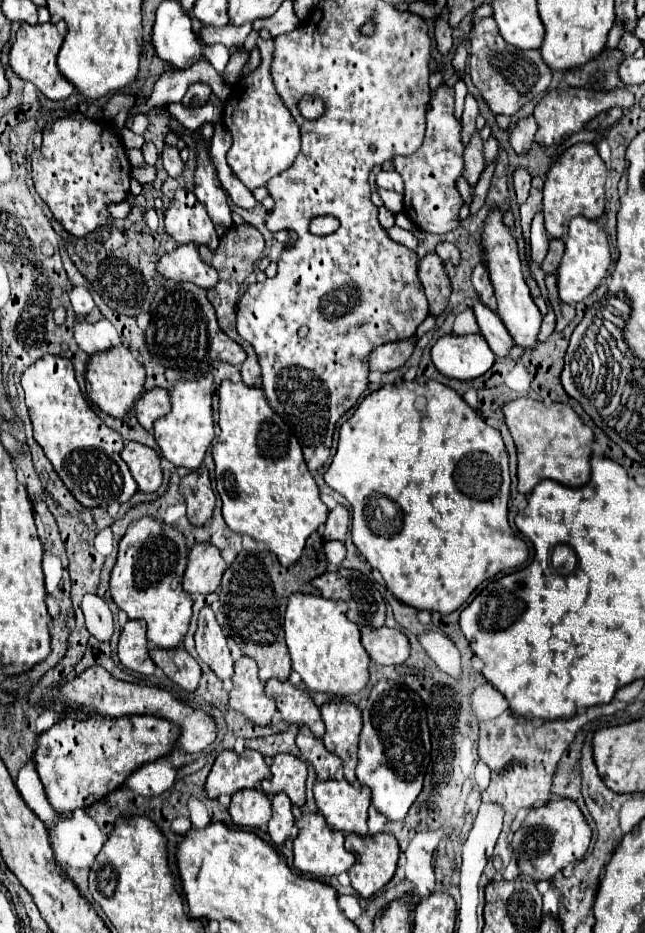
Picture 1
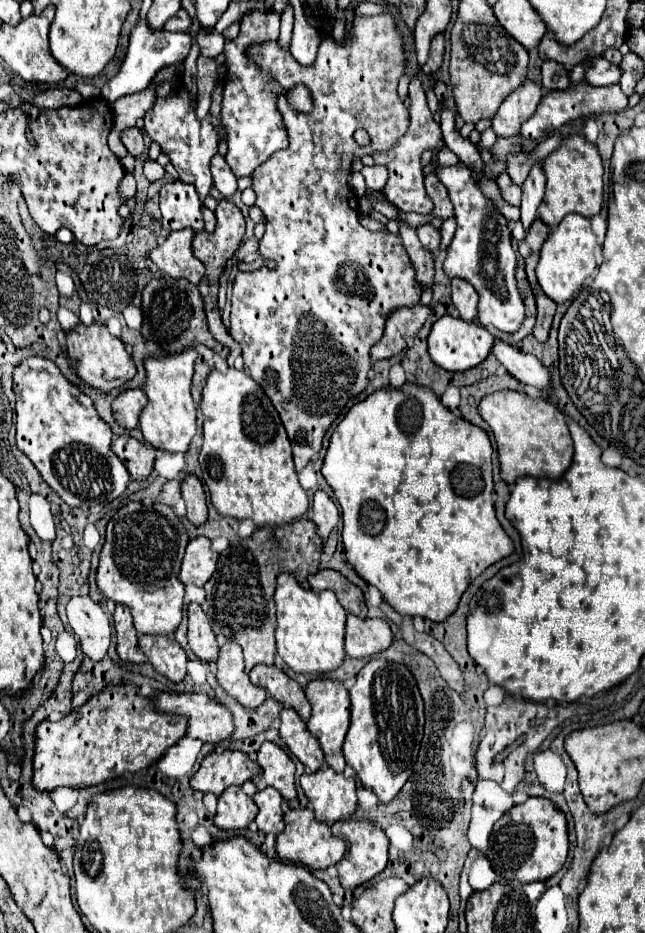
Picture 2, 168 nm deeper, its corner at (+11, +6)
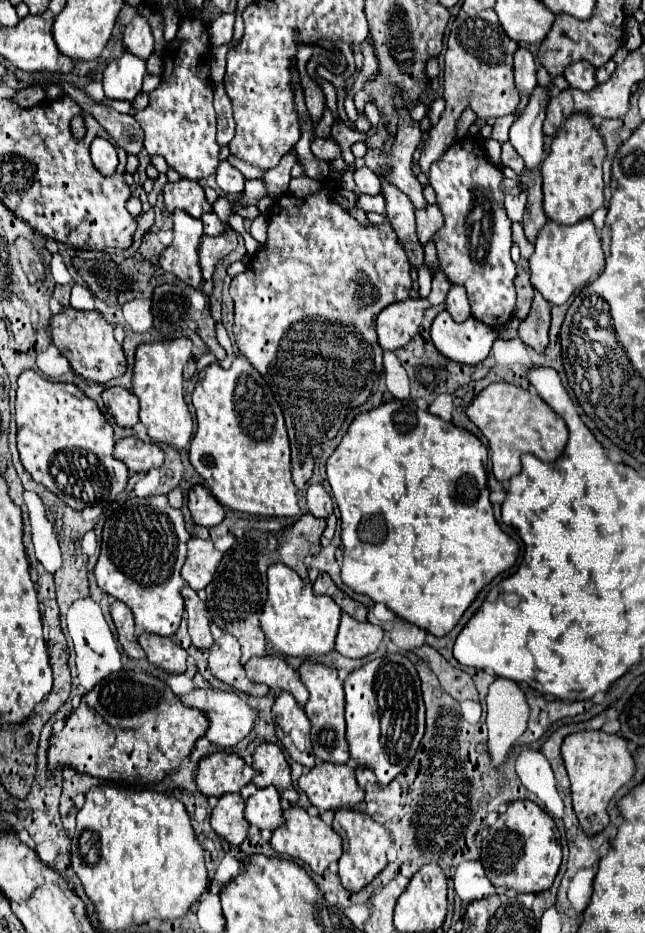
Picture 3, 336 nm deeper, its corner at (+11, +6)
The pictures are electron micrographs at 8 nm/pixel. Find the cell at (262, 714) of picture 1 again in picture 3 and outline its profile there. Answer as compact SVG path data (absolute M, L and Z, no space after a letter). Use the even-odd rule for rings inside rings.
M222 634L214 646L208 650L210 658L208 658L208 666L212 670L212 674L222 680L224 684L228 684L232 690L236 692L244 692L250 696L266 696L268 694L268 686L266 684L256 684L252 680L248 680L244 666L240 664L240 644L232 634Z

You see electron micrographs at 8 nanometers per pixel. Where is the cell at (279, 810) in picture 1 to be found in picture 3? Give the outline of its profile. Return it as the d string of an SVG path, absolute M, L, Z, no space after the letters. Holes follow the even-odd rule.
M268 786L258 790L254 796L246 800L246 810L244 810L246 820L260 828L260 830L276 830L284 824L282 808L280 808L280 796L276 788Z

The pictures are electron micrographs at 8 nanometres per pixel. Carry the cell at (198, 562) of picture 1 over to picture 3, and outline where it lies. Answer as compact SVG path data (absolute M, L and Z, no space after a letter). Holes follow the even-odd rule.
M192 536L188 540L188 556L182 568L182 578L194 590L204 590L212 580L218 564L222 560L222 552L210 540L202 540Z

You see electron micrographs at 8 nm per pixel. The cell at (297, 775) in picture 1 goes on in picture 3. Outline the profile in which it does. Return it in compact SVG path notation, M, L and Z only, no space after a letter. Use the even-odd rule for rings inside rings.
M264 742L256 748L252 758L254 758L252 768L256 770L256 776L252 778L252 782L258 788L276 786L278 794L282 798L290 800L290 804L294 804L298 800L298 792L292 786L290 764L286 762L286 756L284 756L282 748L278 744Z

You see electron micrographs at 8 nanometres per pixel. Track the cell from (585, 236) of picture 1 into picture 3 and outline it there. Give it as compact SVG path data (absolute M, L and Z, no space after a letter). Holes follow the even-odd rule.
M590 218L580 220L574 226L562 226L562 224L556 224L556 222L548 222L540 230L540 236L538 236L534 246L536 246L536 250L534 250L532 258L528 260L530 262L530 282L536 290L542 292L542 296L550 304L564 304L576 288L583 288L587 282L593 279L593 276L598 278L604 270L604 252L600 248L600 236L598 236Z

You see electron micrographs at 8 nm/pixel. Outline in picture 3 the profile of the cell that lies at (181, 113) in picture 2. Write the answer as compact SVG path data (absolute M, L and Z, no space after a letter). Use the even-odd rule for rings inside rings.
M202 12L186 18L176 38L164 50L164 72L160 86L150 92L150 102L134 118L144 130L144 148L150 156L162 156L182 178L204 180L214 174L220 162L220 144L216 142L216 112L212 106L210 82L212 46Z

